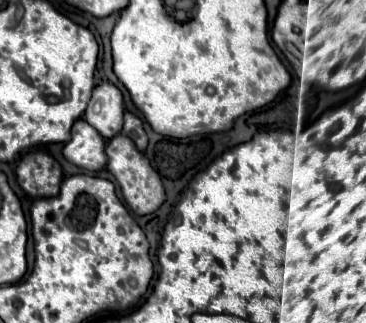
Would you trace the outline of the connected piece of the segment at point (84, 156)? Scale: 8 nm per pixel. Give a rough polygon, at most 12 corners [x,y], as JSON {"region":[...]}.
{"region":[[83,118],[73,124],[63,156],[97,172],[107,162],[105,140]]}

